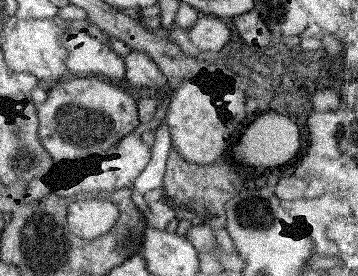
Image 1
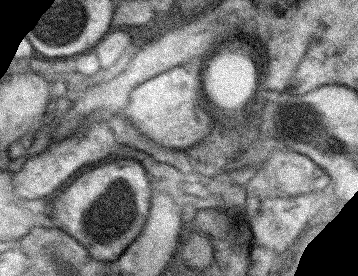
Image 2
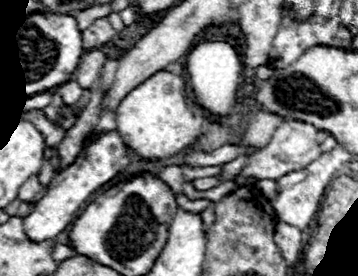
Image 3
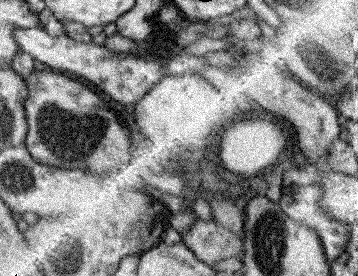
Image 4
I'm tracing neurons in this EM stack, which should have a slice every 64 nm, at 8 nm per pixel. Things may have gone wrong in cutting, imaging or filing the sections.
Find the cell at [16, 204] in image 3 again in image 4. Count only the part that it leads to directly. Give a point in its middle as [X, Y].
[48, 21]

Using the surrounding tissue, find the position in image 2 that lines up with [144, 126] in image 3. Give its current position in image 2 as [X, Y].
[148, 117]

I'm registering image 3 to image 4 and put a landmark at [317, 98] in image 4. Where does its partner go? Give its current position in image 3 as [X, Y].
[193, 1]

